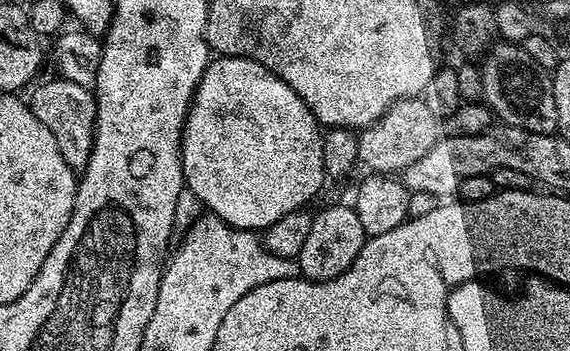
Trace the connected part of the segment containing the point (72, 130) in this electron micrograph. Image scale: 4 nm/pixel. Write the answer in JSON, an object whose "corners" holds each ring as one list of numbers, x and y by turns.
{"corners":[[58,76,52,78,52,82,40,81,30,91,32,94,31,98,29,97,29,105,33,116,37,116,37,120,41,120,41,124,45,124,45,128,53,132,57,148,61,148,61,156,65,156,65,164,69,164,73,171,82,172,93,152,95,95,84,83,65,80]]}

